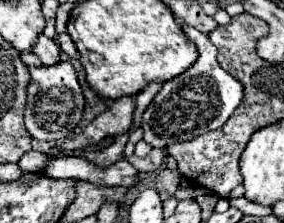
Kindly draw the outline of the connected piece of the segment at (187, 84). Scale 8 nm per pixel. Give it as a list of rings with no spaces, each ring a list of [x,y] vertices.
[[[184,24],[182,28],[186,36],[198,46],[200,56],[196,64],[188,68],[182,76],[164,82],[152,104],[146,108],[142,130],[144,130],[144,140],[154,148],[166,148],[174,144],[174,140],[184,142],[184,140],[192,140],[194,136],[222,128],[244,96],[242,84],[238,84],[238,80],[234,80],[218,64],[216,46],[208,40],[208,36],[188,24]]]

